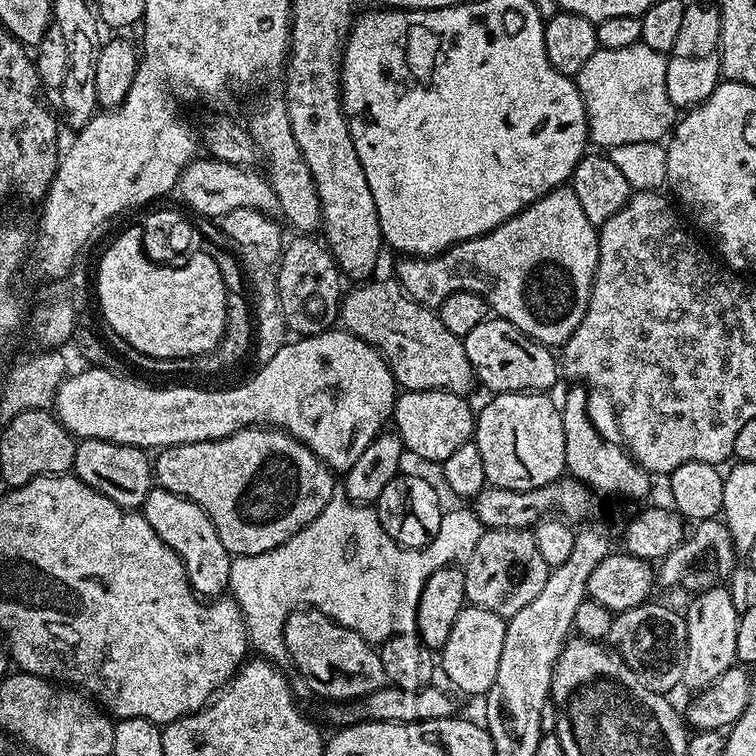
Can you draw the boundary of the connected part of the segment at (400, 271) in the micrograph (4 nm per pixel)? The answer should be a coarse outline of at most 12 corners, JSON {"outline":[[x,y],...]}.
{"outline":[[570,186],[394,272],[439,309],[483,296],[562,346],[588,309],[597,225]]}

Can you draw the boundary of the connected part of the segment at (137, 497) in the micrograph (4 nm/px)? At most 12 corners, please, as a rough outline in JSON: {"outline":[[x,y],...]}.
{"outline":[[80,440],[72,472],[136,510],[154,487],[145,449]]}

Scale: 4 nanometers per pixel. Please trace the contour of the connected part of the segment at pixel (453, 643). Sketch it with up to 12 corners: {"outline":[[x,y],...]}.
{"outline":[[465,606],[438,652],[457,693],[494,686],[505,617]]}

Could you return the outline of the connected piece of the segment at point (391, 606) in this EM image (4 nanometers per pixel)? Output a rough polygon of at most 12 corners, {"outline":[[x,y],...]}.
{"outline":[[343,494],[228,588],[273,654],[302,602],[379,646],[416,632],[434,570],[463,565],[483,522],[448,508],[401,548]]}

